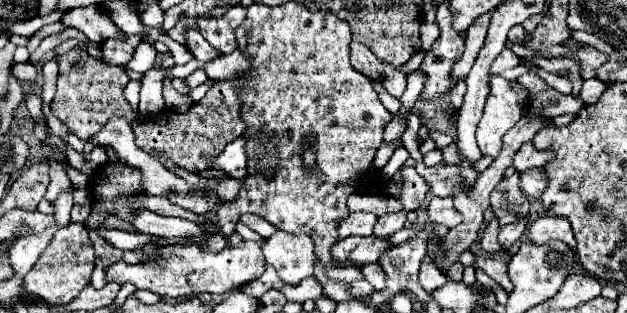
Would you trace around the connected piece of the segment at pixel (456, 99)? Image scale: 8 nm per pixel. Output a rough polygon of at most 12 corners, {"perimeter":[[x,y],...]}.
{"perimeter":[[460,80],[449,93],[454,109],[462,106],[466,83]]}

